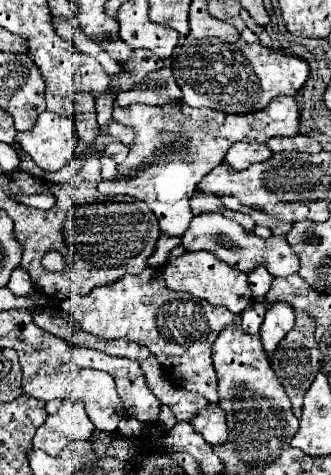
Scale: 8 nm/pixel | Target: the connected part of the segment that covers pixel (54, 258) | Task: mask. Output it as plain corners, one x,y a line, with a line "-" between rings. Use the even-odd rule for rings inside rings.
48,252
42,258
42,262
44,262
44,268
48,268
48,270
64,270
66,268
66,262
58,252

